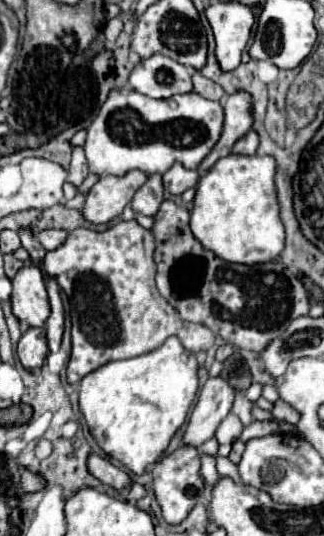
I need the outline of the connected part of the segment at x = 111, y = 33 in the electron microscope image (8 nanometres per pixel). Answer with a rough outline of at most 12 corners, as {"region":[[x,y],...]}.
{"region":[[120,17],[108,20],[103,33],[115,41],[123,29]]}

